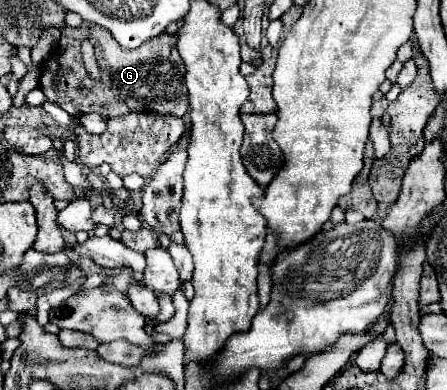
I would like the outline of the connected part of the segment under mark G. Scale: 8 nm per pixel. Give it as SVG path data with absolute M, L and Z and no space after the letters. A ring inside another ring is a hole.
M82 24L80 28L64 28L56 52L42 66L40 86L46 98L66 110L70 116L96 112L104 118L116 118L132 110L184 116L188 112L188 92L184 84L184 62L176 48L176 36L160 34L140 48L128 50L118 46L106 28L98 24ZM84 38L94 42L96 60L102 70L102 82L94 82L82 64L80 44Z

